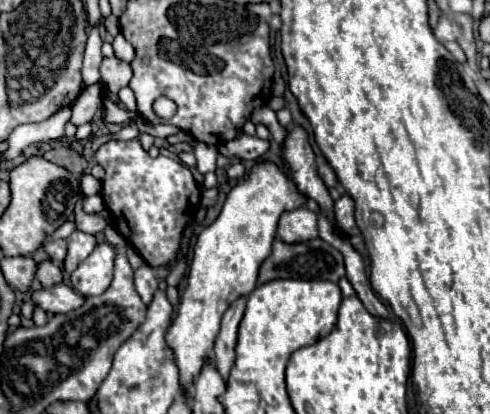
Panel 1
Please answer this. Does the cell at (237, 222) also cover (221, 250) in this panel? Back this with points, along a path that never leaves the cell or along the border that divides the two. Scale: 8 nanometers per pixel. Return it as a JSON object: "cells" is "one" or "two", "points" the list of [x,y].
{"cells":"one","points":[[223,247]]}

